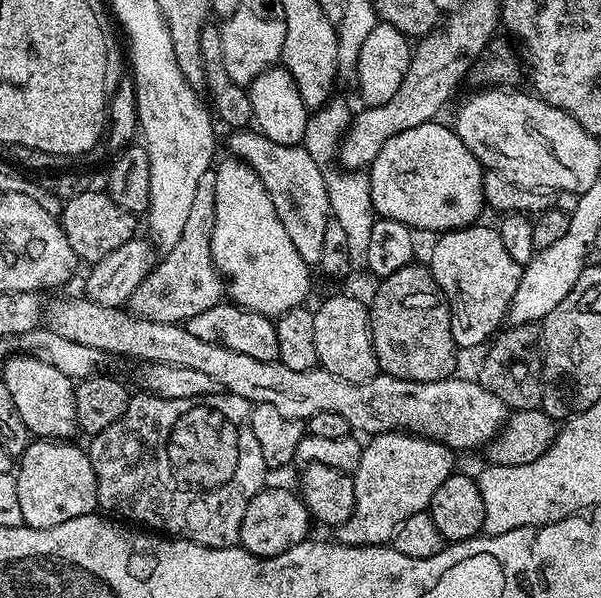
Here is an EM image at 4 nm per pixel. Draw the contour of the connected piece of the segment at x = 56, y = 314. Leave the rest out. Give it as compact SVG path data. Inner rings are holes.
M81 299L81 301L56 301L53 305L49 304L46 309L46 327L54 334L63 337L63 339L73 340L74 343L84 344L86 347L97 348L98 351L107 355L117 353L120 357L137 357L137 362L140 363L166 363L174 367L191 367L194 371L202 371L205 375L210 375L210 379L214 379L221 390L238 395L242 399L246 399L258 405L270 403L270 407L275 407L277 411L282 411L282 415L286 415L287 417L306 419L310 415L318 415L318 411L330 411L334 415L342 415L342 419L348 421L349 430L355 431L357 434L368 433L367 435L375 435L378 433L394 433L399 431L402 433L411 433L417 437L429 437L431 441L443 441L449 449L459 451L459 449L476 449L479 445L480 448L487 446L488 442L500 432L506 420L506 406L502 403L502 399L498 399L496 395L490 391L486 391L486 387L482 387L479 380L476 379L467 381L466 378L460 377L461 375L453 375L446 379L438 379L434 383L418 383L410 379L391 377L388 373L377 372L376 376L371 377L366 383L350 383L346 379L338 379L338 375L334 375L330 371L319 367L311 369L310 371L290 371L290 367L281 365L279 360L263 361L262 359L250 359L250 355L242 355L242 351L230 351L226 347L218 347L218 343L206 343L202 339L197 339L195 335L190 335L190 331L183 324L158 323L157 321L146 319L145 317L138 317L135 313L124 307L118 309L114 307L102 307L97 301Z

